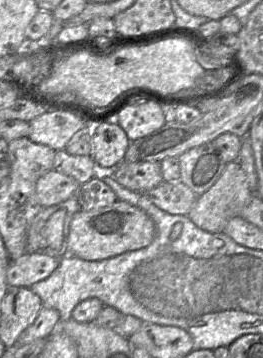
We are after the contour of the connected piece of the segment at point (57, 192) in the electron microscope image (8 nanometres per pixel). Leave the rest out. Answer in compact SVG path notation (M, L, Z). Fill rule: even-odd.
M50 170L36 182L38 203L42 207L59 204L76 196L81 185L70 176Z

